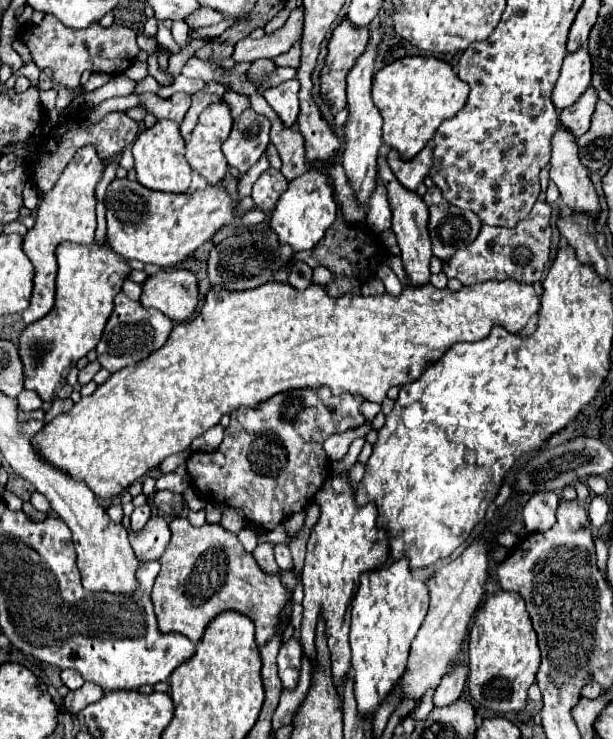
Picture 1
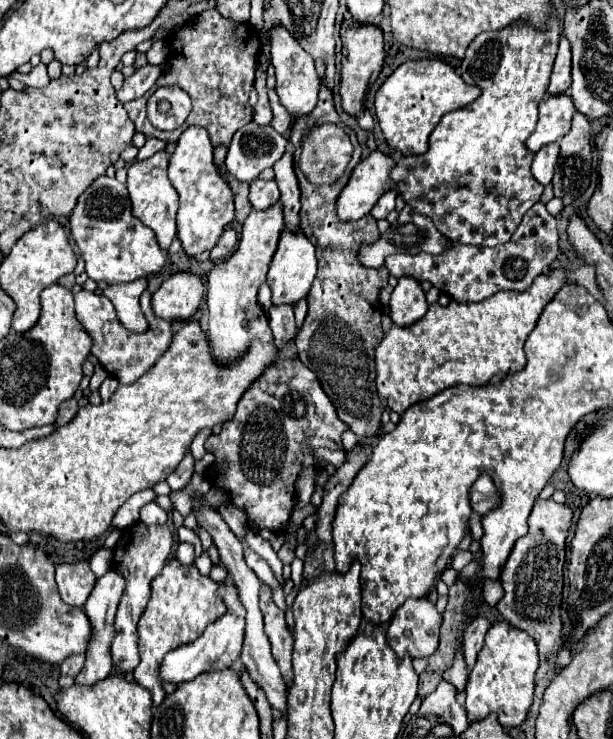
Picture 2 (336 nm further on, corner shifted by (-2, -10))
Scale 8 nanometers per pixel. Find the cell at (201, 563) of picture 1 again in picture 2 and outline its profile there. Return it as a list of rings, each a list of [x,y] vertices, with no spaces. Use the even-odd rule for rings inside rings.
[[[168,558],[162,572],[152,580],[152,598],[138,622],[140,664],[134,670],[134,678],[142,688],[150,690],[154,706],[158,706],[164,698],[162,682],[158,680],[158,666],[164,654],[182,644],[194,642],[212,620],[224,616],[226,604],[220,600],[218,588],[220,582],[212,580],[210,576],[202,576],[194,564],[180,564],[178,558]]]

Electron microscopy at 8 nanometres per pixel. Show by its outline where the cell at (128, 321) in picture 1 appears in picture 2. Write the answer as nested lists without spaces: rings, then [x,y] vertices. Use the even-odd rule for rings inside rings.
[[[80,290],[76,294],[76,316],[82,322],[84,330],[94,340],[92,354],[100,360],[100,364],[108,370],[110,376],[118,378],[120,384],[132,384],[132,382],[136,382],[136,378],[146,374],[156,364],[156,360],[170,348],[170,342],[172,342],[170,324],[156,318],[150,308],[150,292],[144,292],[140,296],[140,306],[148,320],[148,330],[144,334],[128,332],[126,328],[122,328],[118,316],[116,316],[114,304],[104,294],[96,294],[96,292],[88,292],[88,290]]]

